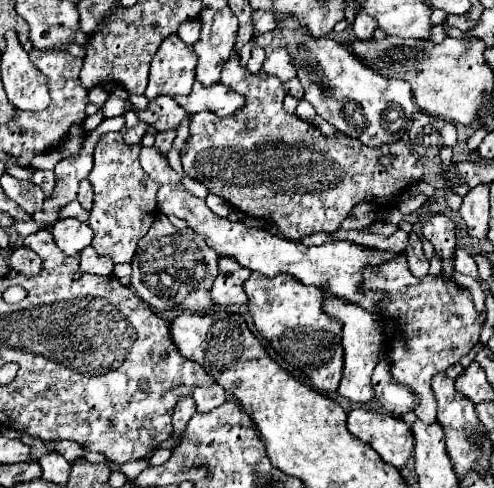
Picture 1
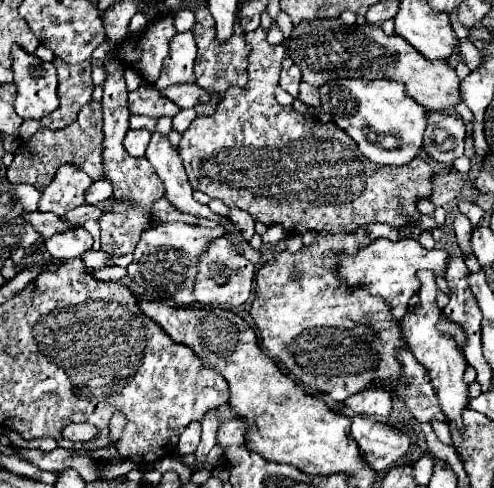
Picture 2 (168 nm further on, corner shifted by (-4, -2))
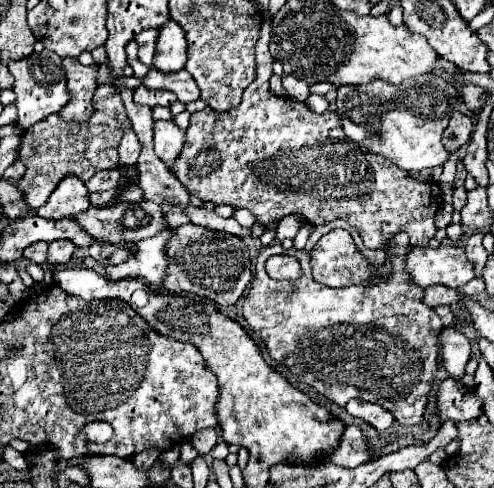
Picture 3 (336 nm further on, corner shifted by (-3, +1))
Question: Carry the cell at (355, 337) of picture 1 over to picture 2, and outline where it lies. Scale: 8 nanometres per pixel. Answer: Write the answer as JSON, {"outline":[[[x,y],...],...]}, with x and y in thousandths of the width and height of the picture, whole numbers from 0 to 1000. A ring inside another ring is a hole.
{"outline":[[[755,793],[743,801],[727,801],[711,809],[698,830],[727,850],[751,850],[763,859],[779,859],[791,846],[791,805],[775,801],[775,793]]]}

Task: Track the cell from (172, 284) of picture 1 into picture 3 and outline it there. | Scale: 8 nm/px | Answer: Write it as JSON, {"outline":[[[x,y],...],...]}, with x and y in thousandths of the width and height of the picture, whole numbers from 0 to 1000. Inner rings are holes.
{"outline":[[[336,467],[320,475],[320,484],[304,484],[283,496],[255,496],[255,504],[263,504],[271,525],[259,537],[239,541],[227,553],[219,553],[215,566],[223,574],[279,570],[308,594],[336,598],[332,590],[332,570],[336,570],[336,549],[340,549],[336,496],[344,492],[348,475],[352,475],[348,467]]]}

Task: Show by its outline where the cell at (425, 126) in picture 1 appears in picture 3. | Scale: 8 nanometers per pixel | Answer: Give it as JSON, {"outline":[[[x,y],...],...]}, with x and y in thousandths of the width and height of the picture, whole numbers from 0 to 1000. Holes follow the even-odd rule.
{"outline":[[[919,230],[907,246],[903,266],[895,270],[895,295],[903,299],[903,307],[911,316],[919,316],[923,307],[931,307],[951,287],[955,266],[960,266],[960,250],[943,234]]]}

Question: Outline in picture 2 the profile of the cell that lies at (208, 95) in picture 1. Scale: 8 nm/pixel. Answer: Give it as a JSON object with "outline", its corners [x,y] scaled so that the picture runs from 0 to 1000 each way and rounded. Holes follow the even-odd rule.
{"outline":[[[366,170],[366,174],[346,174],[334,186],[326,186],[338,203],[346,203],[362,223],[383,223],[395,219],[395,211],[419,211],[423,195],[395,170]]]}

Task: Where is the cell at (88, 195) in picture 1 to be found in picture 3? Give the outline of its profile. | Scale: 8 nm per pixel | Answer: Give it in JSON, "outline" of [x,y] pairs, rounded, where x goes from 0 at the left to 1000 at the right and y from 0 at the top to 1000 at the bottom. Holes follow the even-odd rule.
{"outline":[[[206,348],[198,357],[190,357],[182,369],[170,373],[170,381],[178,385],[178,393],[215,393],[215,389],[231,389],[243,381],[243,348]]]}

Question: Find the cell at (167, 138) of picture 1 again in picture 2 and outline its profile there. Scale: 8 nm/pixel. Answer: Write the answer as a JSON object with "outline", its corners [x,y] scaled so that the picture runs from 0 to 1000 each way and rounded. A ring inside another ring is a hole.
{"outline":[[[366,223],[366,227],[350,240],[350,264],[358,264],[358,268],[370,273],[395,240],[399,240],[399,232],[395,232],[391,223]]]}

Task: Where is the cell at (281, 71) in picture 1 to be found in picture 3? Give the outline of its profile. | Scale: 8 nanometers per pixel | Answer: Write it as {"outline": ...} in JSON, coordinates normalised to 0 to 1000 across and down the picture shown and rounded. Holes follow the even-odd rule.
{"outline":[[[571,152],[571,176],[583,189],[583,201],[603,205],[603,209],[619,209],[619,201],[628,193],[623,176],[611,164],[603,164],[599,156],[587,156],[587,152]]]}

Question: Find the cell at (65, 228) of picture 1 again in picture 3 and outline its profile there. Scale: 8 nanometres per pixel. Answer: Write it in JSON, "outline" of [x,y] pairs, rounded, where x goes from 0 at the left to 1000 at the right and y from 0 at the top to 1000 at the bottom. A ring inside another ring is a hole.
{"outline":[[[109,492],[97,508],[97,541],[101,545],[121,545],[134,541],[146,529],[150,516],[150,500],[142,500],[142,492]]]}

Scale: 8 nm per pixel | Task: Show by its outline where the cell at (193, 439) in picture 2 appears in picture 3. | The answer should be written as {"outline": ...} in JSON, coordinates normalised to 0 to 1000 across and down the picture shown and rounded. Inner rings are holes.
{"outline":[[[417,877],[417,881],[401,881],[397,889],[389,889],[385,910],[413,934],[413,930],[421,930],[433,918],[437,902],[441,902],[437,881],[433,877]]]}

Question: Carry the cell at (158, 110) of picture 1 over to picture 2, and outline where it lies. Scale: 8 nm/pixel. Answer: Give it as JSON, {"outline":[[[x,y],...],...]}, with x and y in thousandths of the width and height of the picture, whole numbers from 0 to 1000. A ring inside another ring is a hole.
{"outline":[[[285,170],[281,182],[261,191],[261,227],[269,236],[298,236],[298,240],[354,240],[362,219],[346,211],[338,199],[330,199],[314,174]]]}

